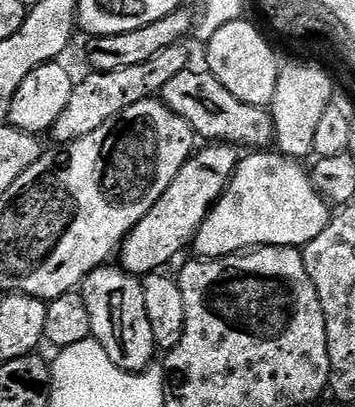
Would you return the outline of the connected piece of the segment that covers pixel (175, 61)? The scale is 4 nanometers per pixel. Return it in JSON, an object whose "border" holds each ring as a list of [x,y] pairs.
{"border":[[[178,44],[171,48],[163,48],[163,52],[158,52],[156,56],[151,56],[151,60],[146,60],[144,64],[135,64],[131,68],[123,68],[119,72],[99,72],[98,70],[86,73],[86,78],[78,77],[73,83],[73,91],[68,103],[63,108],[63,113],[59,115],[59,120],[55,120],[51,131],[54,143],[64,144],[83,140],[83,136],[91,136],[95,128],[103,128],[107,120],[119,116],[131,104],[139,104],[156,99],[161,93],[161,89],[179,72],[190,69],[188,45]]]}

